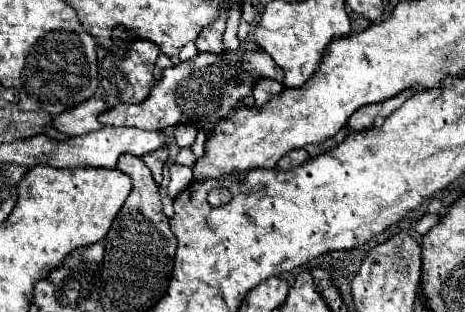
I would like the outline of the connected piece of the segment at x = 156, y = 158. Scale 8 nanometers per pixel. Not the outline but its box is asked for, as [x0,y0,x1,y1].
[143,148,167,184]

